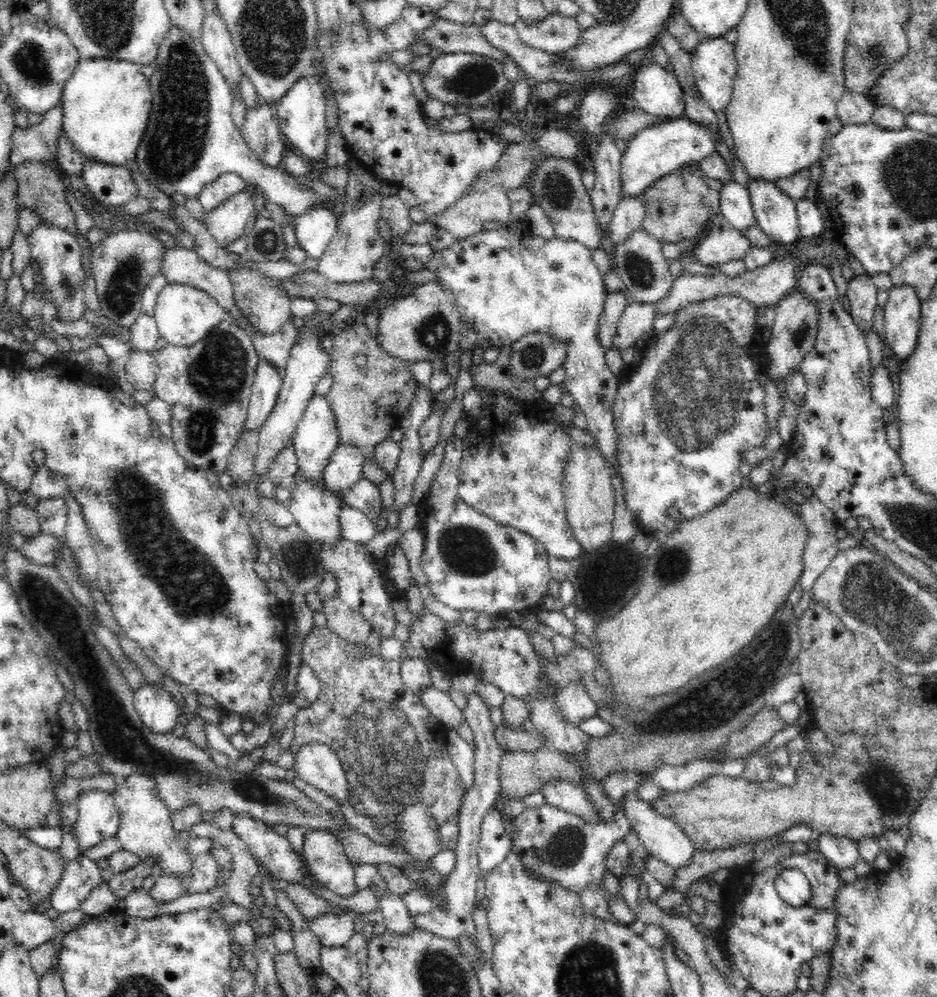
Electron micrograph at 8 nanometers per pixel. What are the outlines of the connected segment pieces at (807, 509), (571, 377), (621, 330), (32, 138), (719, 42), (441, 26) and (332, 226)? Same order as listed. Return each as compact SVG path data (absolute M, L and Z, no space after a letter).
M814 495L799 504L799 513L806 518L809 533L803 552L803 571L799 576L799 584L803 592L808 592L838 554L840 522L832 510Z
M522 220L510 221L500 229L486 229L468 238L457 240L436 254L424 264L439 276L440 286L449 294L466 327L474 327L480 340L489 340L490 348L511 345L525 334L536 332L552 335L566 343L566 358L562 362L568 390L580 406L588 422L588 433L598 445L599 454L619 474L617 460L617 438L613 403L616 398L619 377L610 372L606 364L606 349L597 337L597 324L604 310L608 290L603 275L594 260L592 250L576 241L561 238L546 240L532 234L529 225Z
M630 302L620 315L616 336L612 340L612 347L624 352L626 348L636 345L637 340L644 332L653 328L656 320L654 303Z
M62 101L42 115L37 124L22 129L15 127L11 136L9 161L15 167L26 161L46 165L57 162L57 138L63 131L64 111Z
M722 38L702 40L691 53L691 65L699 96L714 111L724 111L737 72L735 46Z
M436 17L433 22L435 23L420 33L420 38L431 48L442 50L446 54L480 54L500 62L506 58L504 52L486 41L486 37L476 25L462 25L440 17Z
M326 206L312 207L295 220L295 236L308 257L318 260L335 235L338 213Z

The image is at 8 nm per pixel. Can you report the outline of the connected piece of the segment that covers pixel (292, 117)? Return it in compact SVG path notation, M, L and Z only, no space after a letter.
M306 72L306 75L300 77L276 105L276 116L278 116L276 119L287 144L310 160L324 159L328 129L325 115L325 89L318 81L318 75Z

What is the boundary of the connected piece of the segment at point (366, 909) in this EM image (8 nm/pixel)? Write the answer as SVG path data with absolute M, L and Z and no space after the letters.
M308 884L307 887L312 894L326 900L330 905L345 911L353 911L357 916L360 915L360 917L378 910L378 901L374 896L375 891L370 888L358 891L355 895L348 898L330 891L326 886L317 884L312 886Z

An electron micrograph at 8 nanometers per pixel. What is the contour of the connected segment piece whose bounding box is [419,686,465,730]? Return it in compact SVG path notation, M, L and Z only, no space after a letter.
M432 686L420 691L419 699L447 730L452 730L458 724L465 722L462 710L454 704L448 692L439 691Z

